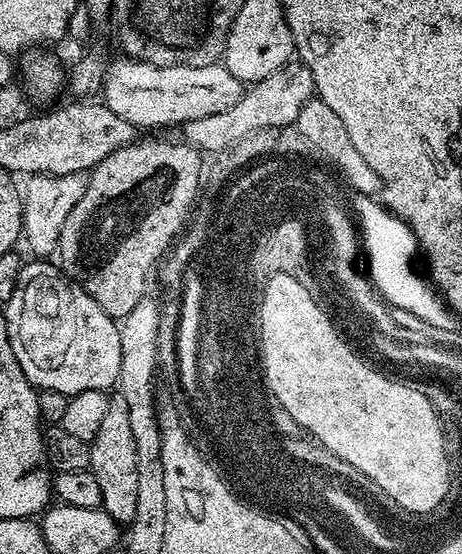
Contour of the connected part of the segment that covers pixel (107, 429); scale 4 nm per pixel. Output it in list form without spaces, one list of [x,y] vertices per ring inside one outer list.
[[[115,391],[109,396],[109,411],[97,431],[94,441],[90,442],[90,471],[97,475],[101,486],[103,504],[101,508],[120,523],[130,523],[137,511],[137,451],[133,443],[133,427],[129,427],[129,406],[123,394]]]

